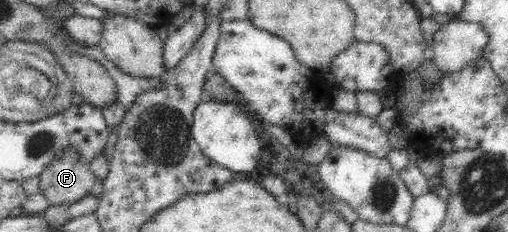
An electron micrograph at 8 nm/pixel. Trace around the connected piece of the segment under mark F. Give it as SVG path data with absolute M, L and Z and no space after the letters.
M68 146L62 155L42 169L39 191L51 205L78 201L91 191L95 177L96 174L92 173L89 164L82 162L78 150Z

